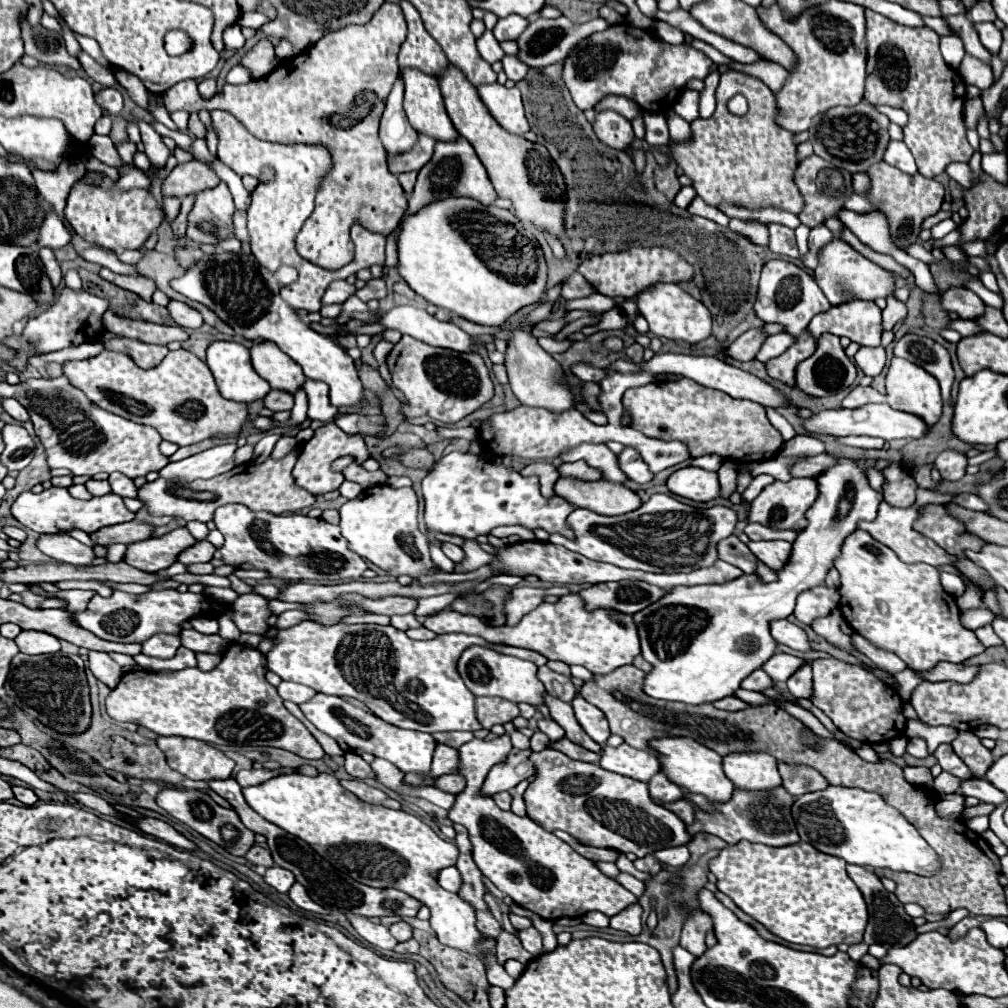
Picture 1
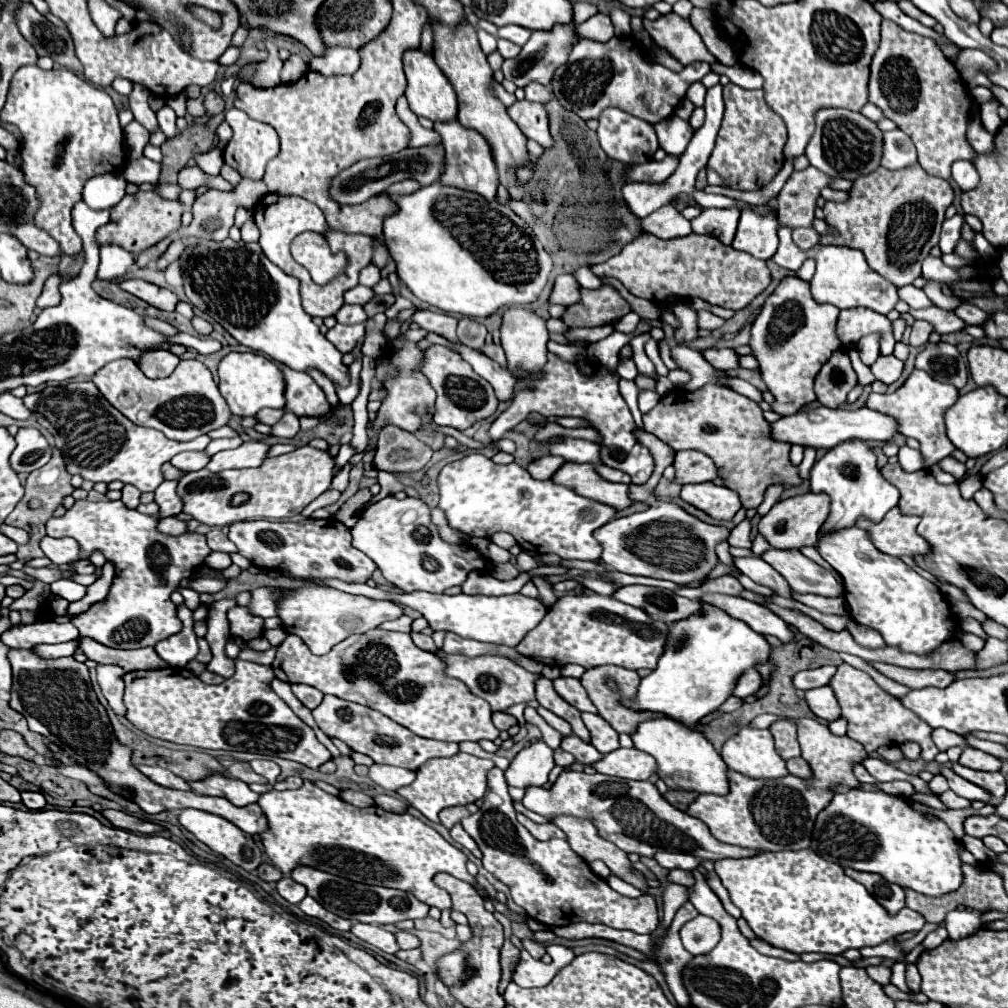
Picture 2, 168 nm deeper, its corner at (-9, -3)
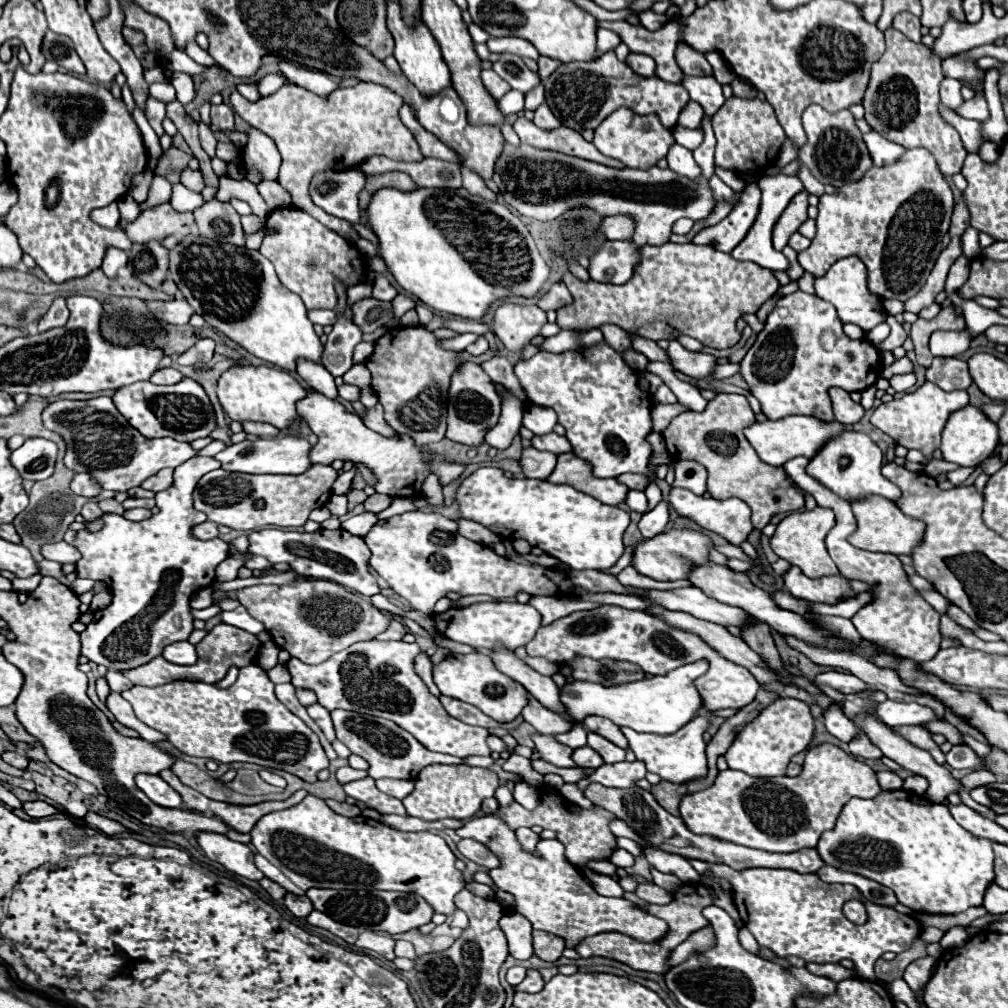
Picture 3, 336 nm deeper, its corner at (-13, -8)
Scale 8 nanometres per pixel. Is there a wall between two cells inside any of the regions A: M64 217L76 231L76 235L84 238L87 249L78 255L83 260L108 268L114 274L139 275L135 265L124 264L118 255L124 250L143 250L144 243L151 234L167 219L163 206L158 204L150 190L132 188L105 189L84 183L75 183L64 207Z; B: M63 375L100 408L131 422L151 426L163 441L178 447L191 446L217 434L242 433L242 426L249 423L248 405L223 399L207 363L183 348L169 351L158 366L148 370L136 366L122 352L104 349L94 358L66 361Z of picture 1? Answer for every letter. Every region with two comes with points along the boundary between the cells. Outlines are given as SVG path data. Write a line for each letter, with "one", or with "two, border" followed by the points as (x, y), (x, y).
A: two, border (88, 246), (90, 244), (98, 245), (102, 248), (110, 249), (116, 254)
B: one

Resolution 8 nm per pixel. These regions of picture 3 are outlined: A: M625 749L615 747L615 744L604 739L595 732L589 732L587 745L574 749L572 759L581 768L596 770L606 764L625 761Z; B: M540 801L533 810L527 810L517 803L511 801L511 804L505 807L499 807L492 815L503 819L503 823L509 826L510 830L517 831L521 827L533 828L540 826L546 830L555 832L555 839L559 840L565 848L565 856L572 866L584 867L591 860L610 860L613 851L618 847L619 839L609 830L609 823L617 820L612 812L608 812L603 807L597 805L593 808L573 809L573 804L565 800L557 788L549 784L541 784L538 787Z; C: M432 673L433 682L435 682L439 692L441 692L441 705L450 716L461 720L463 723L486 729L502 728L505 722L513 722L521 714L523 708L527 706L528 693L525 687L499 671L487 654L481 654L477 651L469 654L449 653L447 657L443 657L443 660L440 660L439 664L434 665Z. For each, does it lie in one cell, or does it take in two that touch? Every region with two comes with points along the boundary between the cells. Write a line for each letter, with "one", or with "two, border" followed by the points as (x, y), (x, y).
A: two, border (587, 745), (592, 747), (604, 762)
B: one
C: two, border (441, 695), (454, 697), (470, 703), (502, 724)

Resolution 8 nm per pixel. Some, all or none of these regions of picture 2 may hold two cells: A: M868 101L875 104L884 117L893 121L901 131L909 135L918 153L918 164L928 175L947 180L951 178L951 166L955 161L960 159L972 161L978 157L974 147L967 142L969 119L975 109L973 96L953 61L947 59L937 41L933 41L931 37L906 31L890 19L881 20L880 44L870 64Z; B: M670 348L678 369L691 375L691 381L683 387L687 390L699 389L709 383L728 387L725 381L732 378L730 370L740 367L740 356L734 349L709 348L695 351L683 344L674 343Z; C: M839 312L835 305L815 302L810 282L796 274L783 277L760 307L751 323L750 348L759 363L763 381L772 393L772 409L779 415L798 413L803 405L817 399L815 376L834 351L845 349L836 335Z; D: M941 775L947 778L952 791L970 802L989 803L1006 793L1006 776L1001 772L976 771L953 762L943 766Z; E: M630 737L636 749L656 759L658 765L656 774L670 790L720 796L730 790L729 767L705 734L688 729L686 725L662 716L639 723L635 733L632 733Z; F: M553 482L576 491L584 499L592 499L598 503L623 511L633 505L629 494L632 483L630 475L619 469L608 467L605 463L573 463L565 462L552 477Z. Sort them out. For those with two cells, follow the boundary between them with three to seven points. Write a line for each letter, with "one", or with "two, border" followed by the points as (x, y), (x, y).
A: one
B: two, border (700, 351), (702, 356), (716, 369), (725, 370), (728, 373)
C: one
D: two, border (948, 764), (954, 772), (986, 789), (994, 798)
E: one
F: two, border (595, 464), (594, 470), (601, 477), (628, 485)

